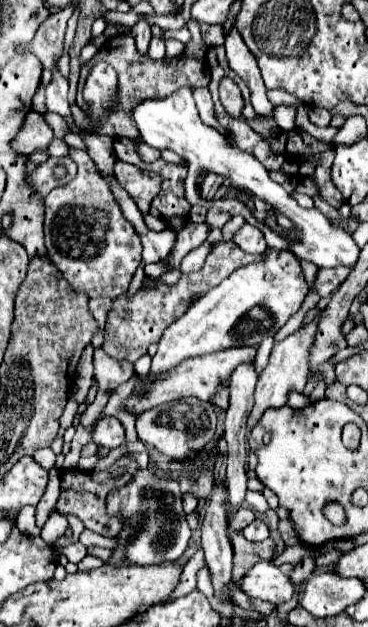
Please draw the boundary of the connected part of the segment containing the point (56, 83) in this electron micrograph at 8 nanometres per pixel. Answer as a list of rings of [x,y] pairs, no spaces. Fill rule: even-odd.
[[[56,64],[52,71],[52,81],[46,86],[46,108],[48,112],[53,111],[67,119],[71,132],[82,133],[83,130],[75,125],[75,121],[71,117],[67,98],[68,88],[68,81],[59,73],[58,64]]]

